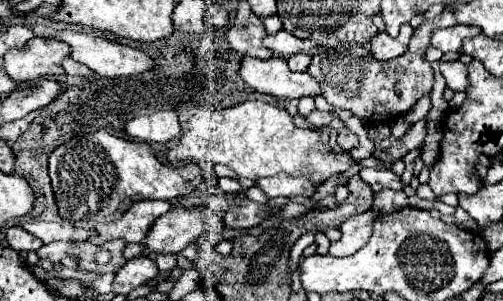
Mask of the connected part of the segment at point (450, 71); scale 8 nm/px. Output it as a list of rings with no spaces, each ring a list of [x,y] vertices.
[[[459,61],[441,63],[441,73],[447,79],[447,87],[451,87],[453,91],[467,91],[469,77],[467,77],[467,67],[463,63]]]

